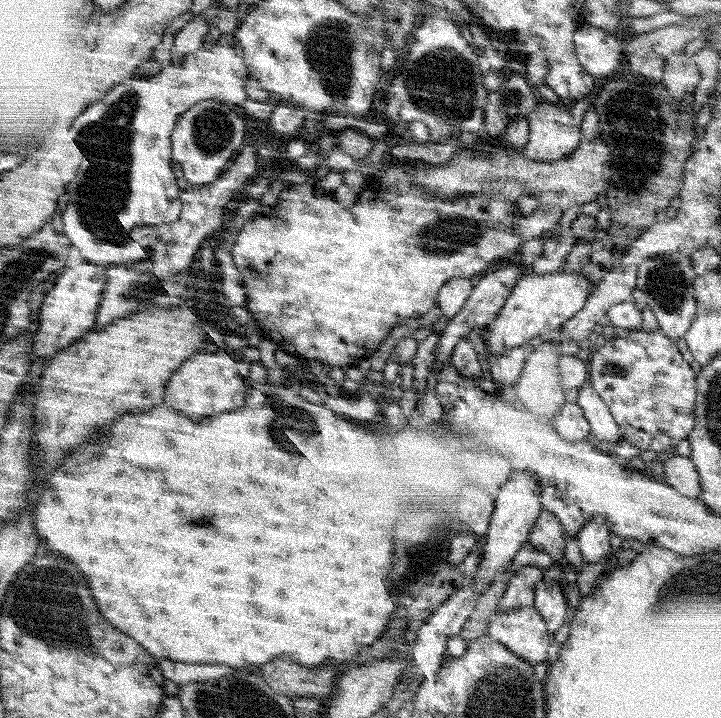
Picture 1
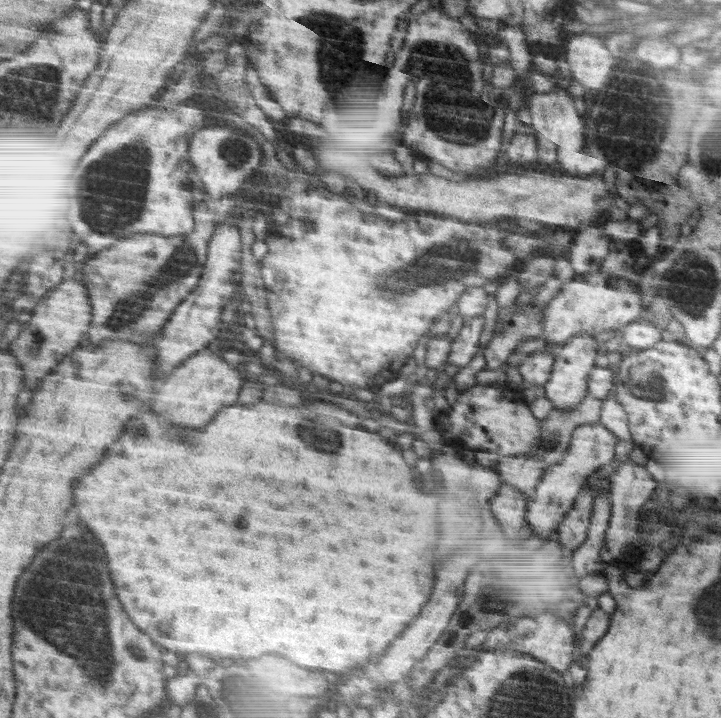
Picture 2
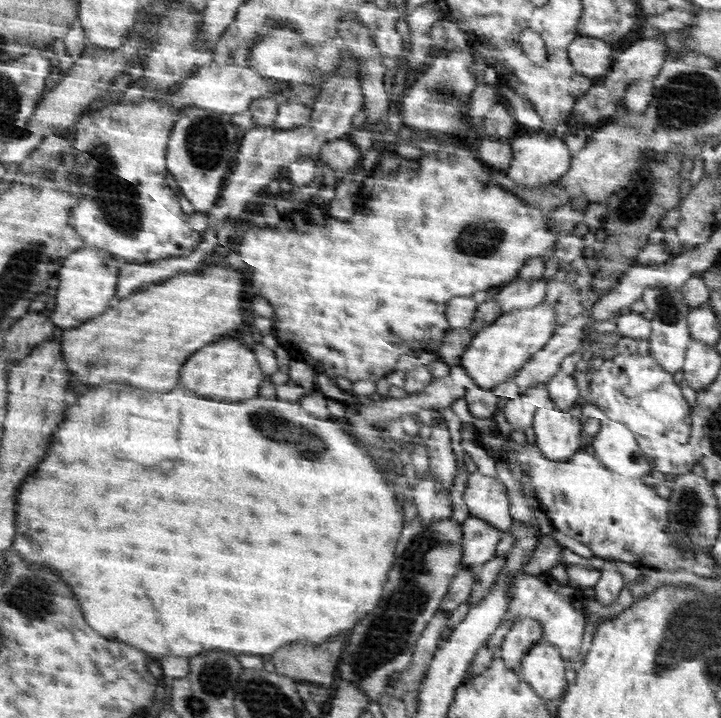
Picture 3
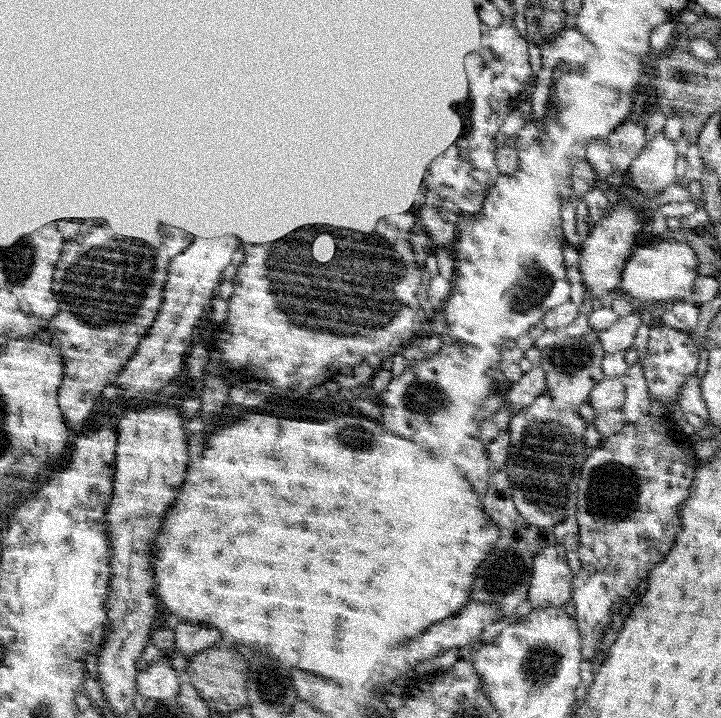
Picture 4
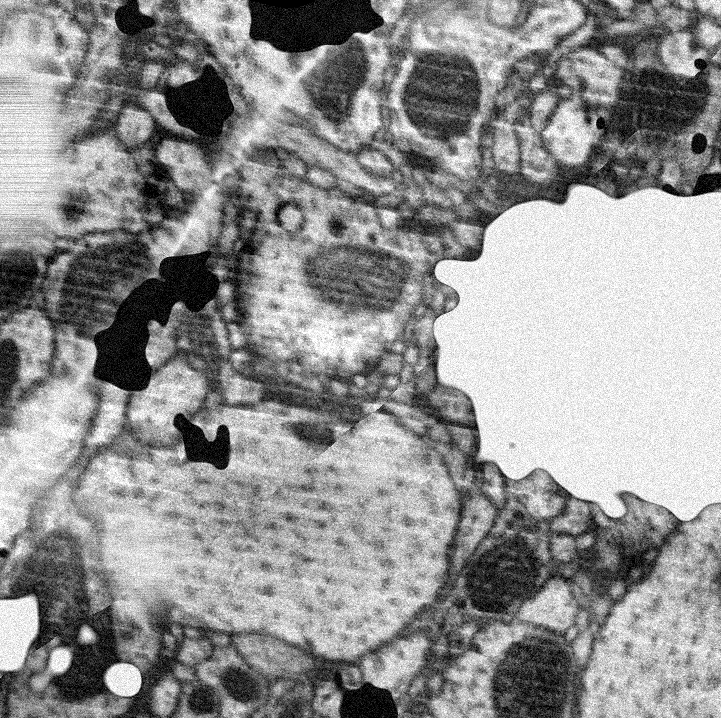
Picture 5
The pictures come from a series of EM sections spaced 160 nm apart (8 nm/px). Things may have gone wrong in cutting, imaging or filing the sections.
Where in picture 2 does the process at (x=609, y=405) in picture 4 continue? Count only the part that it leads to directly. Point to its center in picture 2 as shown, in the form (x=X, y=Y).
(x=594, y=445)

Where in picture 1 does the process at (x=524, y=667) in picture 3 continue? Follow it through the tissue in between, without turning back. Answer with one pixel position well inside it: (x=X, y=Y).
(x=523, y=630)

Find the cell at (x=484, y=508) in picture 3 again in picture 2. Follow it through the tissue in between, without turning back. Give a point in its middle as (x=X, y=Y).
(x=556, y=434)

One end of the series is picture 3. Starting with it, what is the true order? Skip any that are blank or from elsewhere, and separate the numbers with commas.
3, 1, 2, 5, 4

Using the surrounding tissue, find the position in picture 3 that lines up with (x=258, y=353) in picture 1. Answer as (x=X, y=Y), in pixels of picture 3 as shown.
(x=276, y=370)

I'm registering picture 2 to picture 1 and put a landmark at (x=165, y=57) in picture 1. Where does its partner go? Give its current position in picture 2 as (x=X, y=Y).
(x=187, y=77)

